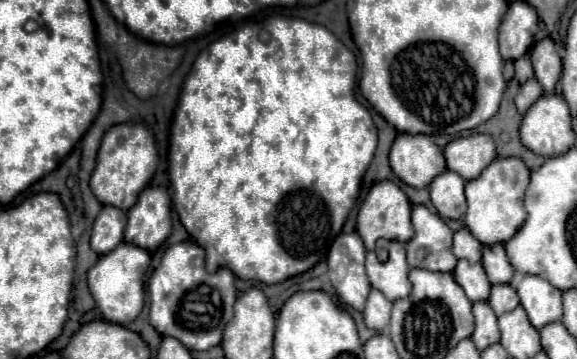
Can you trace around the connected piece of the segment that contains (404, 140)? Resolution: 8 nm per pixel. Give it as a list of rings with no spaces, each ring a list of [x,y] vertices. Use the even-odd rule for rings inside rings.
[[[400,133],[390,149],[390,167],[406,185],[422,189],[446,171],[446,161],[428,135]]]

